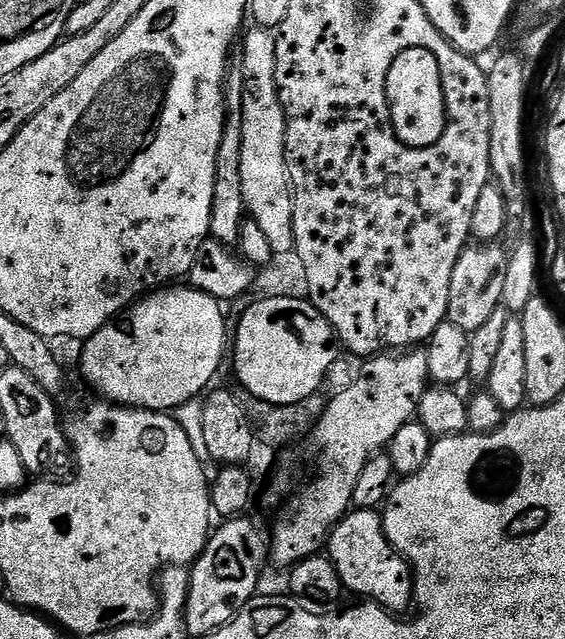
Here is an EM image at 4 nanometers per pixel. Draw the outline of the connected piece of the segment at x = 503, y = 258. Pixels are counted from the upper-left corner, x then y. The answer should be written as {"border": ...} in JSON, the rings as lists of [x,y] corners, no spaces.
{"border":[[[470,243],[459,255],[455,272],[451,275],[451,287],[447,299],[447,320],[455,327],[463,327],[467,334],[479,331],[497,309],[502,308],[503,282],[507,279],[509,253],[501,243]]]}

